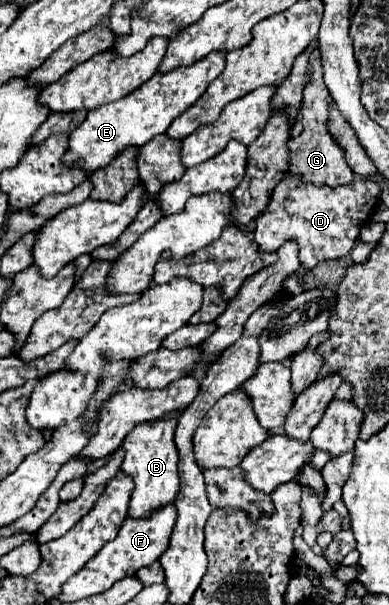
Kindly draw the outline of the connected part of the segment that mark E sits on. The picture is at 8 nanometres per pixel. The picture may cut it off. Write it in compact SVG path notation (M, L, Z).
M211 53L189 67L173 69L171 73L155 73L151 81L143 83L127 97L89 111L87 119L69 135L69 147L65 151L63 163L67 167L79 163L85 173L93 173L109 165L123 149L149 143L155 135L165 133L171 121L187 111L205 93L209 83L221 75L223 67L225 53Z

